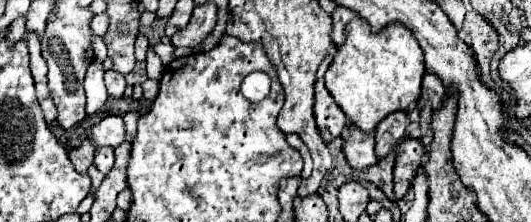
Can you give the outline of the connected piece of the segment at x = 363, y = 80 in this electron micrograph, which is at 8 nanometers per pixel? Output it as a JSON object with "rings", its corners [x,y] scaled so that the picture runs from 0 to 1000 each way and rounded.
{"rings":[[[667,81],[667,99],[655,99],[652,180],[637,216],[610,360],[655,541],[685,595],[704,595],[731,514],[765,495],[772,459],[791,441],[795,333],[798,252],[765,117],[738,99],[738,117],[723,117],[716,144],[697,144],[689,90]]]}

